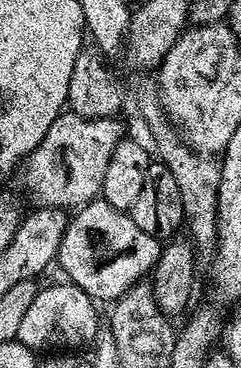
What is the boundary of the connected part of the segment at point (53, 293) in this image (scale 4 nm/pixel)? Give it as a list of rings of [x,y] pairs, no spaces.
[[[62,280],[63,282],[59,282],[56,286],[43,286],[37,292],[37,296],[33,296],[33,304],[29,304],[29,309],[25,312],[25,317],[21,320],[21,328],[17,328],[17,341],[21,344],[25,344],[30,348],[30,350],[36,352],[42,352],[42,350],[47,350],[43,352],[67,352],[72,348],[79,348],[75,346],[83,346],[86,344],[94,343],[95,339],[99,336],[99,331],[101,329],[101,323],[99,323],[99,314],[95,311],[95,306],[97,307],[96,299],[93,299],[84,292],[81,288],[77,288],[72,284],[69,280]]]

